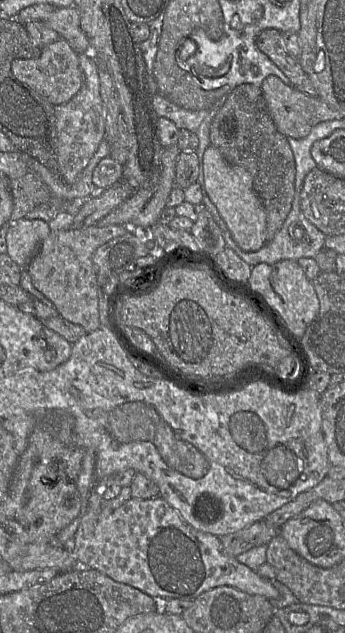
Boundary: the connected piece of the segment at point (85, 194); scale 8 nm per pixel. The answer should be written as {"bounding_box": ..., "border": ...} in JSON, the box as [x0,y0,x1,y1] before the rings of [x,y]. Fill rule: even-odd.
{"bounding_box":[23,139,110,231],"border":[[[104,139],[99,144],[95,154],[91,158],[88,165],[83,169],[83,171],[80,173],[77,180],[73,184],[65,183],[59,174],[53,173],[33,157],[28,158],[27,163],[29,169],[35,174],[37,174],[40,177],[40,179],[47,185],[51,194],[53,195],[53,198],[49,203],[37,206],[34,210],[29,212],[23,219],[46,221],[48,222],[50,231],[69,229],[74,221],[75,215],[82,207],[85,199],[89,198],[90,196],[94,196],[98,192],[97,188],[92,182],[93,172],[99,164],[99,162],[102,159],[109,156],[110,144]]]}

